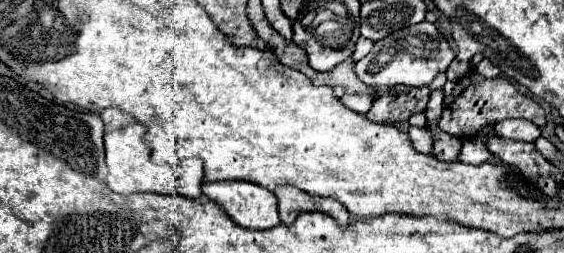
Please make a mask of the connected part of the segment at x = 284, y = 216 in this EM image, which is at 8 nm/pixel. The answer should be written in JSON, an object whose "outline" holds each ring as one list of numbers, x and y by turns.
{"outline":[[277,187,273,193,279,199,279,215,283,225,293,225,295,219,305,211,321,211,341,225,349,223,347,211,343,211,343,207,339,207,339,203,333,199,315,199,315,195,307,195,297,187]]}

